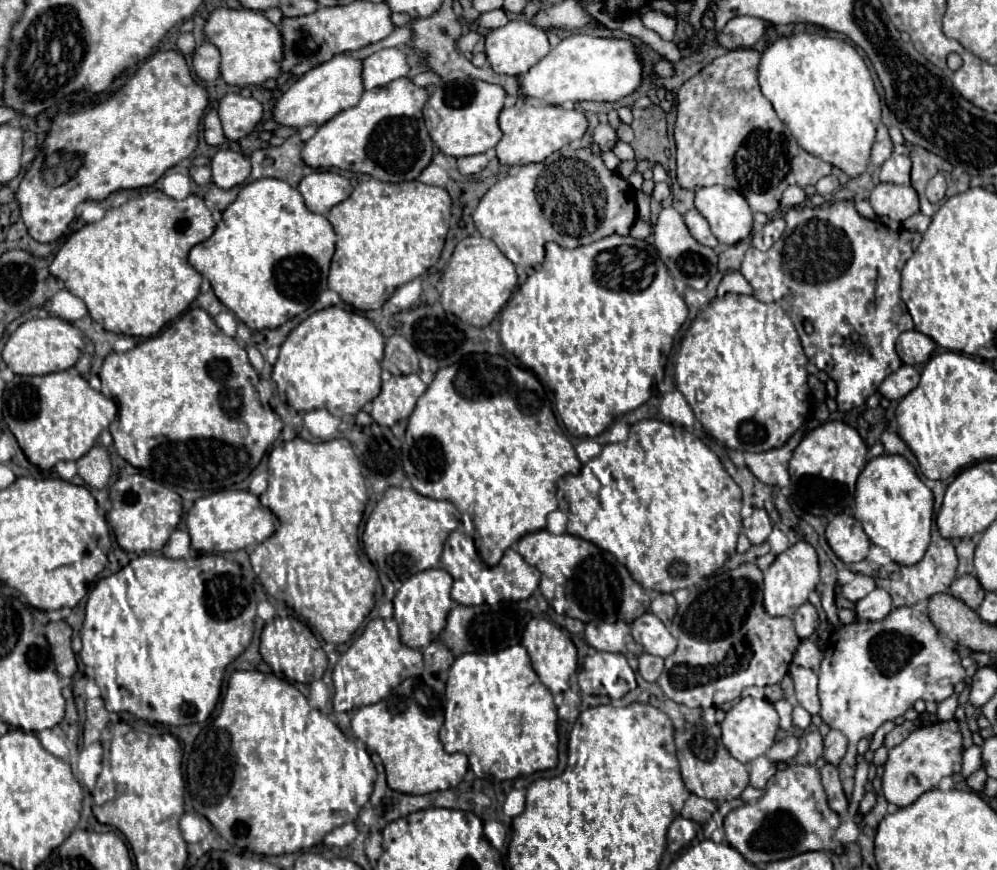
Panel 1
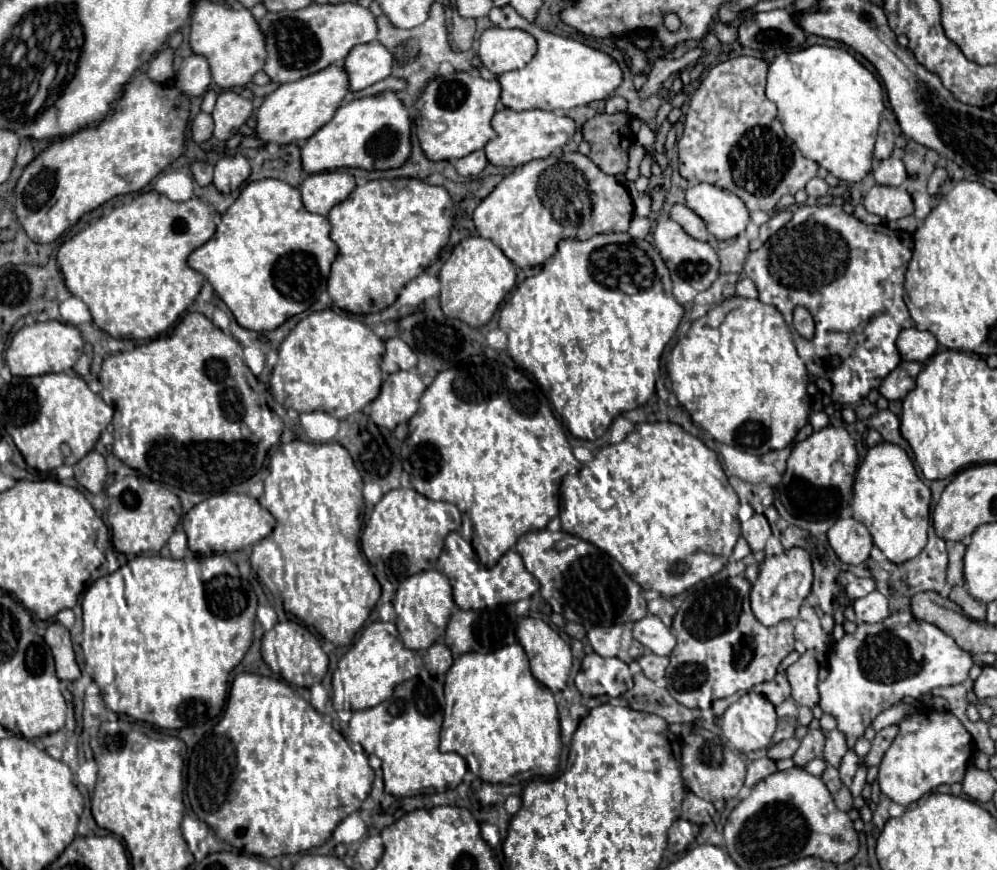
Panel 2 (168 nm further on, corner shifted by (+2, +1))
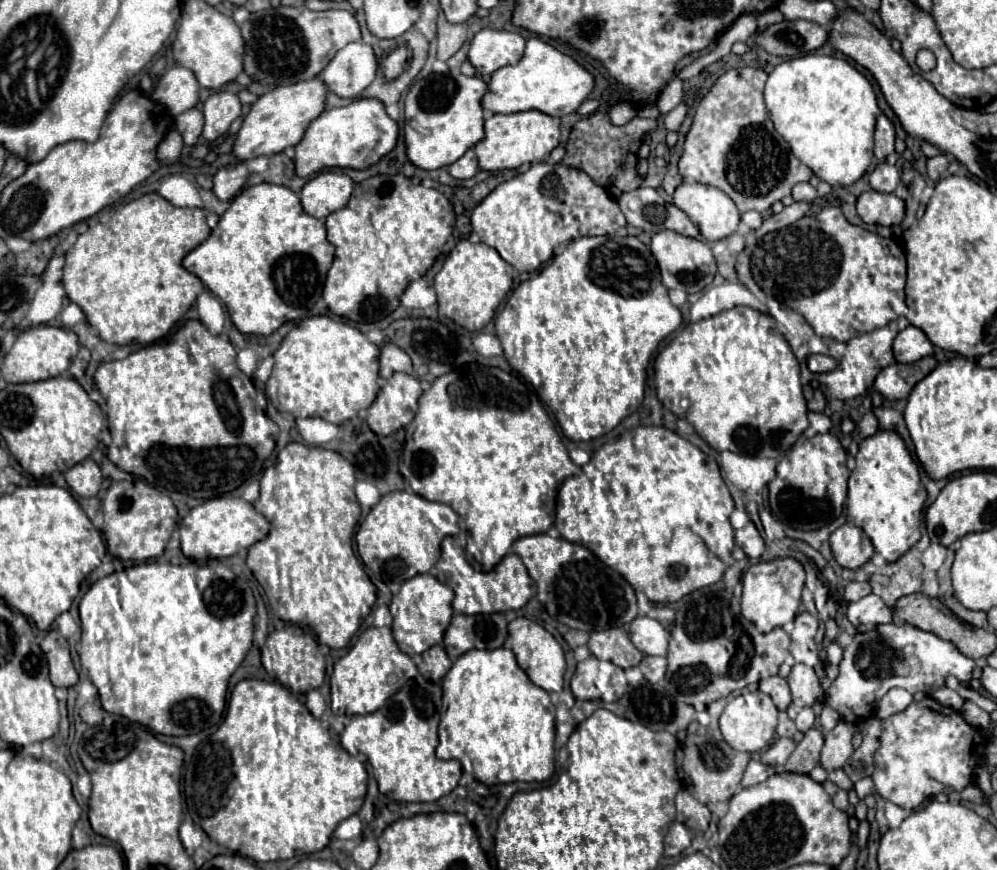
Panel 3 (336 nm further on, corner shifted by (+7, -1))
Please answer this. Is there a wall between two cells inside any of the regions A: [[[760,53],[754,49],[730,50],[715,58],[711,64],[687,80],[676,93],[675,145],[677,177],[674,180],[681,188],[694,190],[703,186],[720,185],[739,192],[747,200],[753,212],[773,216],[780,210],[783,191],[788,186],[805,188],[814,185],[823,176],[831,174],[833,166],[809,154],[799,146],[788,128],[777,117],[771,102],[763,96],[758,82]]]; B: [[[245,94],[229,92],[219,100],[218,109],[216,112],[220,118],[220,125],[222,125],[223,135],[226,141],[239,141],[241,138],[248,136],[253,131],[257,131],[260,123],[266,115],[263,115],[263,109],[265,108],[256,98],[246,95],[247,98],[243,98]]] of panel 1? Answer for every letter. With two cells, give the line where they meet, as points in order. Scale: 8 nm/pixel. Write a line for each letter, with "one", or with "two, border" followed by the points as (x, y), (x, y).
A: one
B: one

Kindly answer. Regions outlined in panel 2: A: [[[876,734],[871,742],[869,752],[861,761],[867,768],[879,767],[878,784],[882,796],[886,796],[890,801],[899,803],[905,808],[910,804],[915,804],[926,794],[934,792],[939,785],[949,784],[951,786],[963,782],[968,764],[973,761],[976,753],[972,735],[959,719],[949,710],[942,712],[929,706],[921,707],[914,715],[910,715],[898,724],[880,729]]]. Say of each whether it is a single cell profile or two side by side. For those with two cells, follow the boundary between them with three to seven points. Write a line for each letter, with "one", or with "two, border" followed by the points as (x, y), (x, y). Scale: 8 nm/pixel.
A: two, border (898, 724), (897, 733), (886, 749), (878, 766)

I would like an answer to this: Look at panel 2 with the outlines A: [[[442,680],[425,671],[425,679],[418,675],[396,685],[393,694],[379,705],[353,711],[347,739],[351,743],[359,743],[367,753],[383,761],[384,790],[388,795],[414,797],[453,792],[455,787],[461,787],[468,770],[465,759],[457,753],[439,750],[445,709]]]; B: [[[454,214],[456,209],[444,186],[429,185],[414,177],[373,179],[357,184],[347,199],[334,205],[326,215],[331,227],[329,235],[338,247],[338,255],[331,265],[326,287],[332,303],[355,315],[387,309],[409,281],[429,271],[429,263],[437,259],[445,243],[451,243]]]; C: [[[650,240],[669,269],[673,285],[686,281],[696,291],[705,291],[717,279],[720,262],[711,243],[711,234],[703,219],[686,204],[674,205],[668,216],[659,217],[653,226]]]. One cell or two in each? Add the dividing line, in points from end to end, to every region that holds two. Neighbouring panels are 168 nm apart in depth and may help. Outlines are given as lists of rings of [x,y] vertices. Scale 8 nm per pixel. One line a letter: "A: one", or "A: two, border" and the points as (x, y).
A: one
B: one
C: two, border (667, 216), (672, 218), (695, 238), (710, 242)

